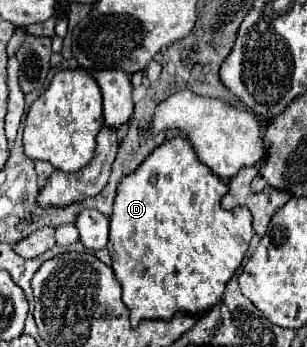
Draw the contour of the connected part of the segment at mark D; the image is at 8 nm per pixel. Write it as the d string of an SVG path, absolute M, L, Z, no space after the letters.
M180 136L156 146L134 174L120 180L118 194L114 198L114 212L110 216L108 250L112 254L112 270L122 286L122 300L130 308L130 322L134 328L142 320L170 320L176 312L204 314L220 302L224 286L242 264L254 234L248 208L222 208L220 200L226 192L226 182L212 174L212 170L198 160L192 144Z

